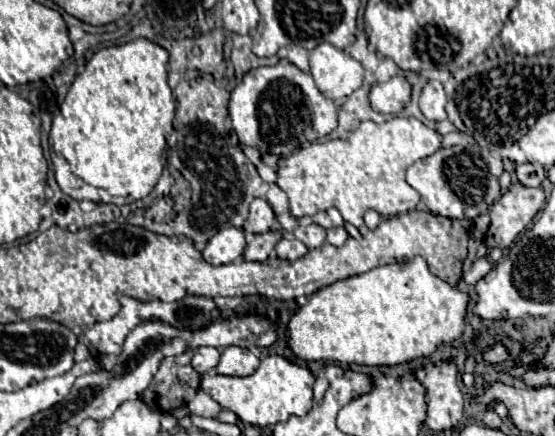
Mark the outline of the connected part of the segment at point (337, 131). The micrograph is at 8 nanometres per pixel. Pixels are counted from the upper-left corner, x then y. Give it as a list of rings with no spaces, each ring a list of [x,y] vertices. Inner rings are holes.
[[[404,110],[394,116],[388,114],[393,117],[388,122],[376,124],[366,120],[360,126],[356,116],[342,111],[343,118],[340,119],[339,115],[336,128],[328,136],[311,142],[320,144],[310,144],[308,148],[278,160],[276,184],[286,192],[292,216],[314,216],[316,212],[336,208],[346,222],[354,224],[362,232],[362,214],[368,208],[378,210],[382,216],[394,216],[416,208],[420,194],[406,182],[406,168],[440,150],[440,134],[424,126],[416,116],[406,116]],[[348,120],[354,124],[352,130],[342,126],[344,122],[348,124]]]

